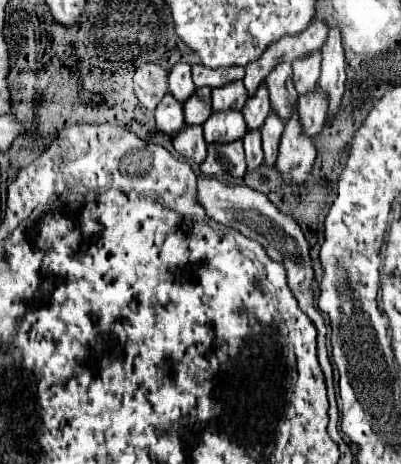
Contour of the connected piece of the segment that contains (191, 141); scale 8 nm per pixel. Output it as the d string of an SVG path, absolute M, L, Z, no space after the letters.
M184 124L174 136L172 144L178 154L190 158L192 162L200 164L206 158L206 140L202 136L200 124Z

